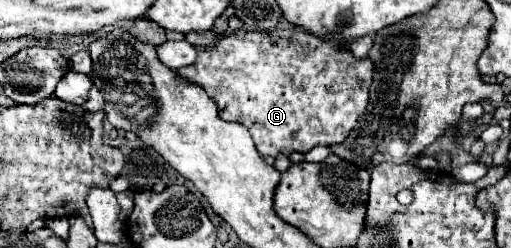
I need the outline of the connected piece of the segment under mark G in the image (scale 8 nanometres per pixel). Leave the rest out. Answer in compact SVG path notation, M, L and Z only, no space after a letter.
M274 28L270 32L238 30L222 36L210 50L200 50L198 58L176 74L190 84L202 86L216 102L222 120L246 126L254 138L256 150L262 156L276 158L280 152L286 156L292 152L306 154L314 146L344 142L358 118L366 112L372 62L368 58L356 58L348 48L334 46L298 28Z

